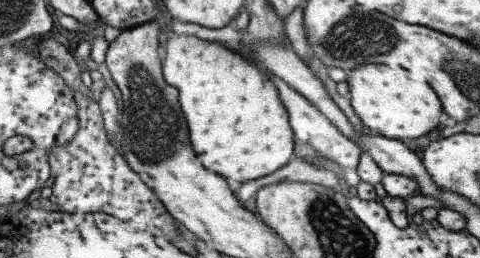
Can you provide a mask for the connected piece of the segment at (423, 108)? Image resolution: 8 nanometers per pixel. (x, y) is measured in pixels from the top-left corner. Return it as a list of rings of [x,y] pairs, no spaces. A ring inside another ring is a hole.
[[[363,64],[347,72],[351,106],[363,125],[391,140],[417,139],[440,130],[445,120],[437,93],[422,80],[400,67]]]

